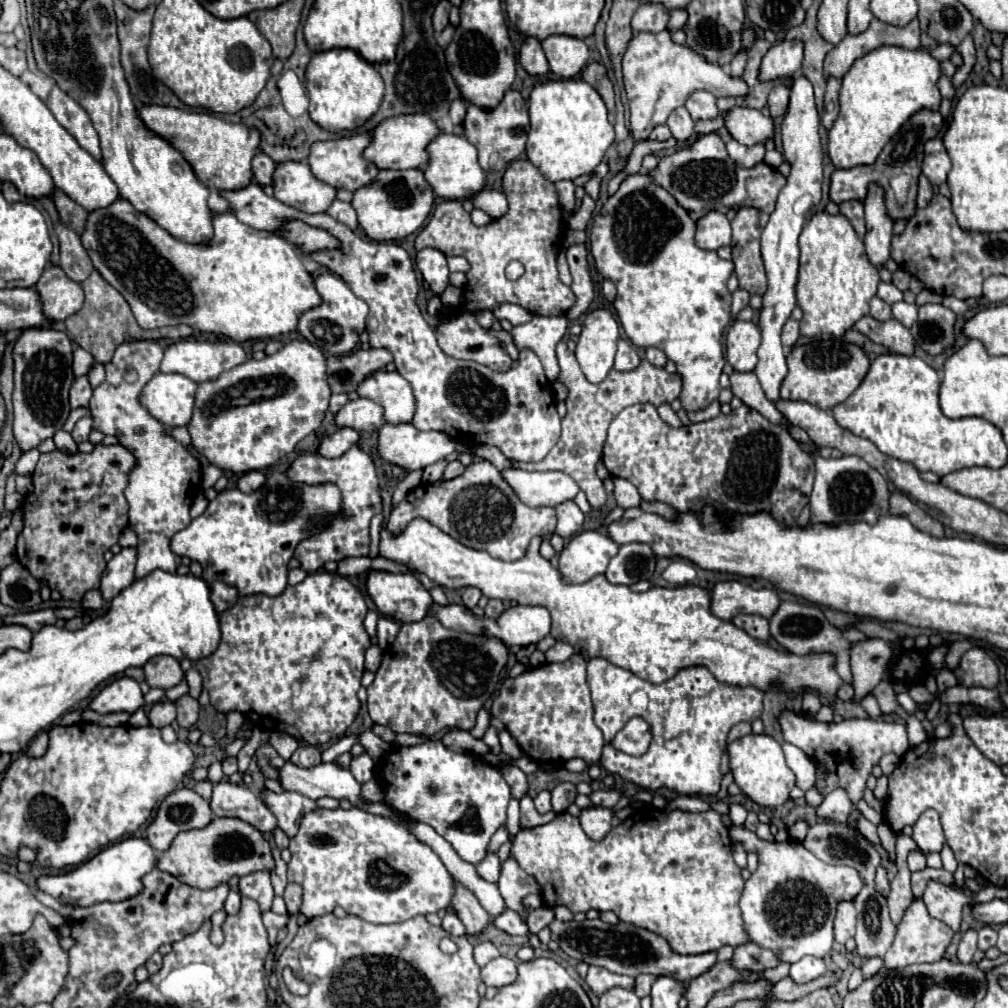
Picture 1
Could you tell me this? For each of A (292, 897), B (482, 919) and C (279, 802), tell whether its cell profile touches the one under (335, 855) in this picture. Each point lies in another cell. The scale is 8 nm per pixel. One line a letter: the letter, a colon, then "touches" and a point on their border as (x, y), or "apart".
A: touches (302, 893)
B: touches (453, 894)
C: touches (301, 820)

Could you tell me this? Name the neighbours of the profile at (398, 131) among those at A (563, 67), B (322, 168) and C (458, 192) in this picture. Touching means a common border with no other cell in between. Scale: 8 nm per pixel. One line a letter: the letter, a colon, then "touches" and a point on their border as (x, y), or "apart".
A: apart
B: touches (367, 147)
C: touches (428, 151)

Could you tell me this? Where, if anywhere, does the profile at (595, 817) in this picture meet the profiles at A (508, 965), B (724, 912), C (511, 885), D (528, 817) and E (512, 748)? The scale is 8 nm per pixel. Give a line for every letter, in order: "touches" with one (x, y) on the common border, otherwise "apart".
A: apart
B: touches (588, 835)
C: apart
D: apart
E: apart

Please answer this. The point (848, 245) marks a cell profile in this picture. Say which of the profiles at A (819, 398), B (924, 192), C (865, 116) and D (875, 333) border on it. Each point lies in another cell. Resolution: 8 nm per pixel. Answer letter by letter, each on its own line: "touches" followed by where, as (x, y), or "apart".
A: touches (827, 335)
B: apart
C: apart
D: touches (859, 319)

